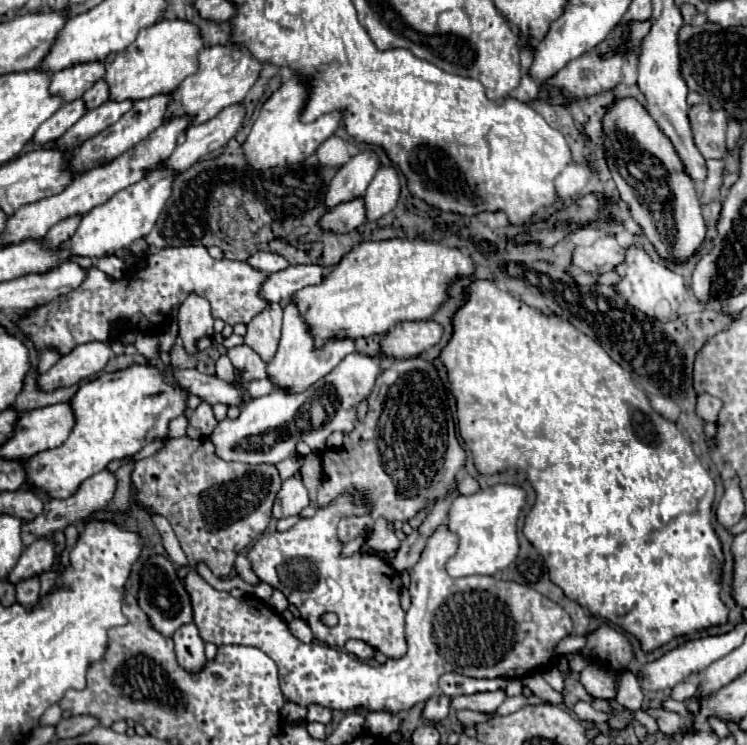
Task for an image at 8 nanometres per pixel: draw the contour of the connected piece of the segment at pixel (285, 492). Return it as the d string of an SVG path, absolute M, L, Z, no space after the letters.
M292 476L282 482L280 496L276 496L274 508L272 508L272 518L288 518L288 516L298 516L302 508L310 504L308 490L302 484L300 476Z

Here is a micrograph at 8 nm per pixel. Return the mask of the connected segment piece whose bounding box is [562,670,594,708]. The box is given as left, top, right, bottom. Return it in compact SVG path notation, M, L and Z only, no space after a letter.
M568 670L568 676L566 676L566 686L562 690L562 696L564 696L564 706L566 708L574 708L574 704L578 700L584 700L584 702L592 702L594 698L586 692L586 688L582 686L582 682L578 680L578 674L574 674L572 670Z

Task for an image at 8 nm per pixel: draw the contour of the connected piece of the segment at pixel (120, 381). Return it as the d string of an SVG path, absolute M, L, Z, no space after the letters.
M134 364L80 386L68 402L74 414L70 436L58 448L38 452L26 460L26 484L48 498L70 498L86 478L102 472L112 460L134 456L146 442L166 438L168 422L184 414L186 398L184 390L168 386L164 374L150 364Z

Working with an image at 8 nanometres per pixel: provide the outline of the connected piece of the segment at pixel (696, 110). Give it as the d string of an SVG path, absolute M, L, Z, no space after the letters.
M706 102L696 104L688 110L694 144L700 154L708 158L724 158L726 154L726 112L710 110Z

